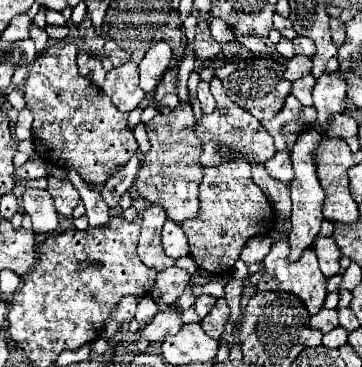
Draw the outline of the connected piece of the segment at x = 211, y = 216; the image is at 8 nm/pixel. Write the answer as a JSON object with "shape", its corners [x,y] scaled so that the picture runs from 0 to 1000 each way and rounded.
{"shape":[[[646,433],[635,444],[564,460],[547,542],[547,591],[503,608],[503,624],[519,646],[525,695],[552,733],[586,749],[635,744],[680,657],[713,635],[746,629],[757,608],[751,564],[718,510],[707,510],[707,499],[696,493],[691,444],[680,433]]]}

